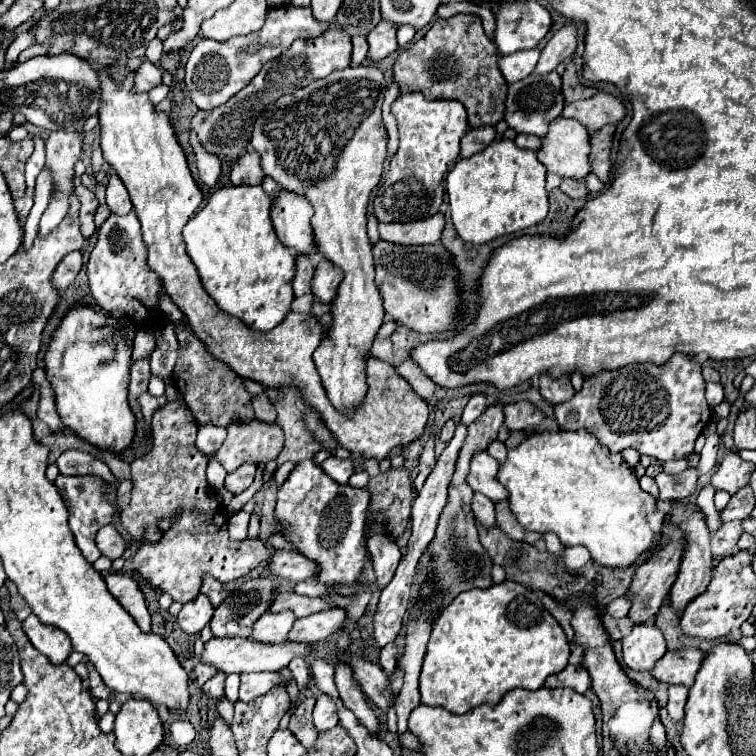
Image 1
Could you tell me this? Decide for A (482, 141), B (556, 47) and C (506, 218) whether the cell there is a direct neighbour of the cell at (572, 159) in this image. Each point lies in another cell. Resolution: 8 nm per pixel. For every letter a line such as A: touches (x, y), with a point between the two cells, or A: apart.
A: apart
B: apart
C: touches (541, 161)

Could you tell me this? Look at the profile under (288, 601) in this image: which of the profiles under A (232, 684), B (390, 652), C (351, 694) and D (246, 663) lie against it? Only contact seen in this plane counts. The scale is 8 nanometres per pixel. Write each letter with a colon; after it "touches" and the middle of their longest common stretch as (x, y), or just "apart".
A: apart
B: apart
C: apart
D: apart

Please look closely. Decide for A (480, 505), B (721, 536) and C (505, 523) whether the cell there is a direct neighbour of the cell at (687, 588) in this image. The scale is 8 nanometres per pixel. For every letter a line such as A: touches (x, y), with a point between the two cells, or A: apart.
A: apart
B: touches (710, 549)
C: apart

